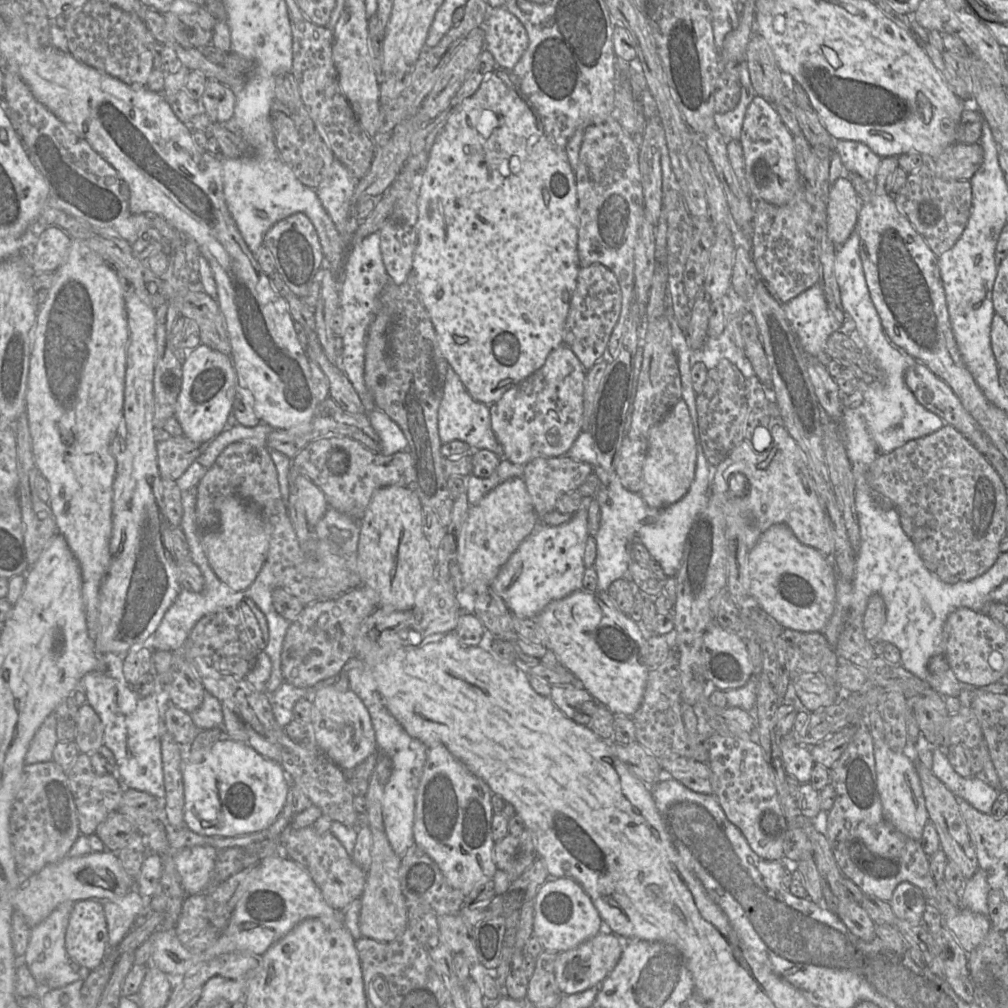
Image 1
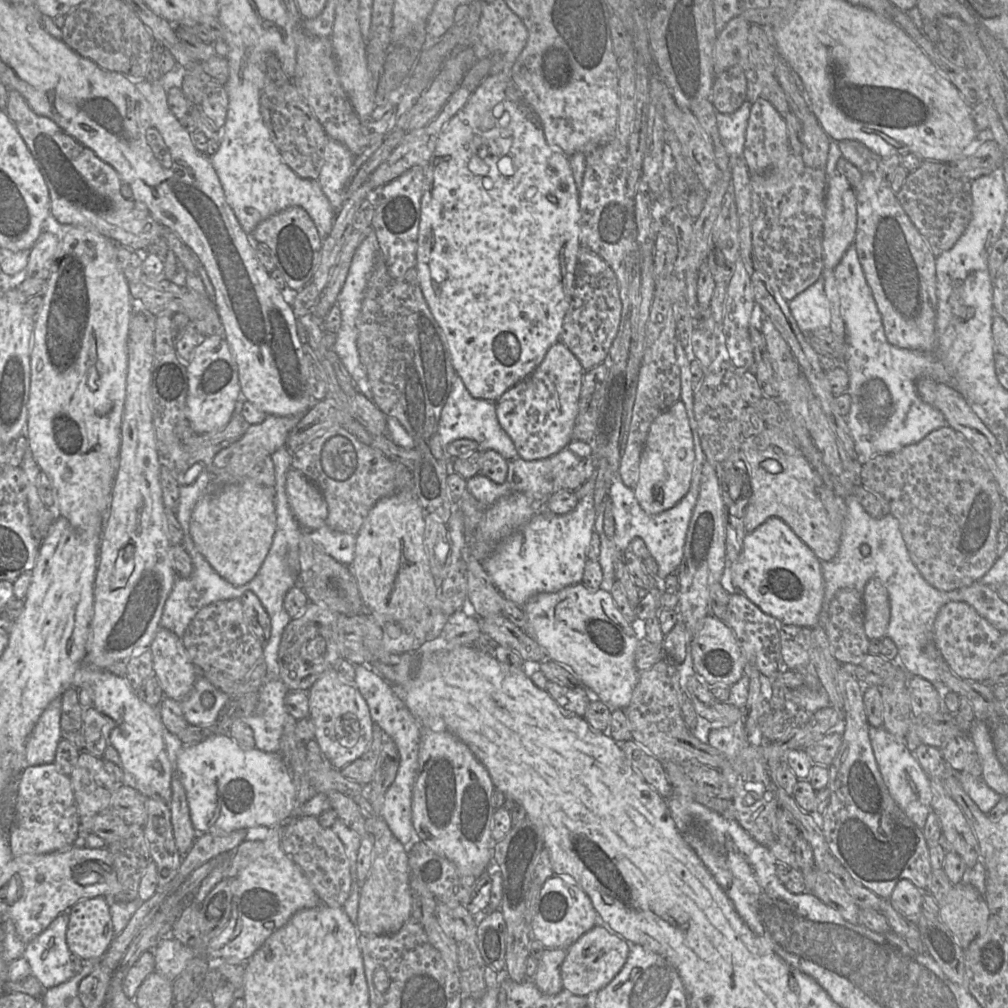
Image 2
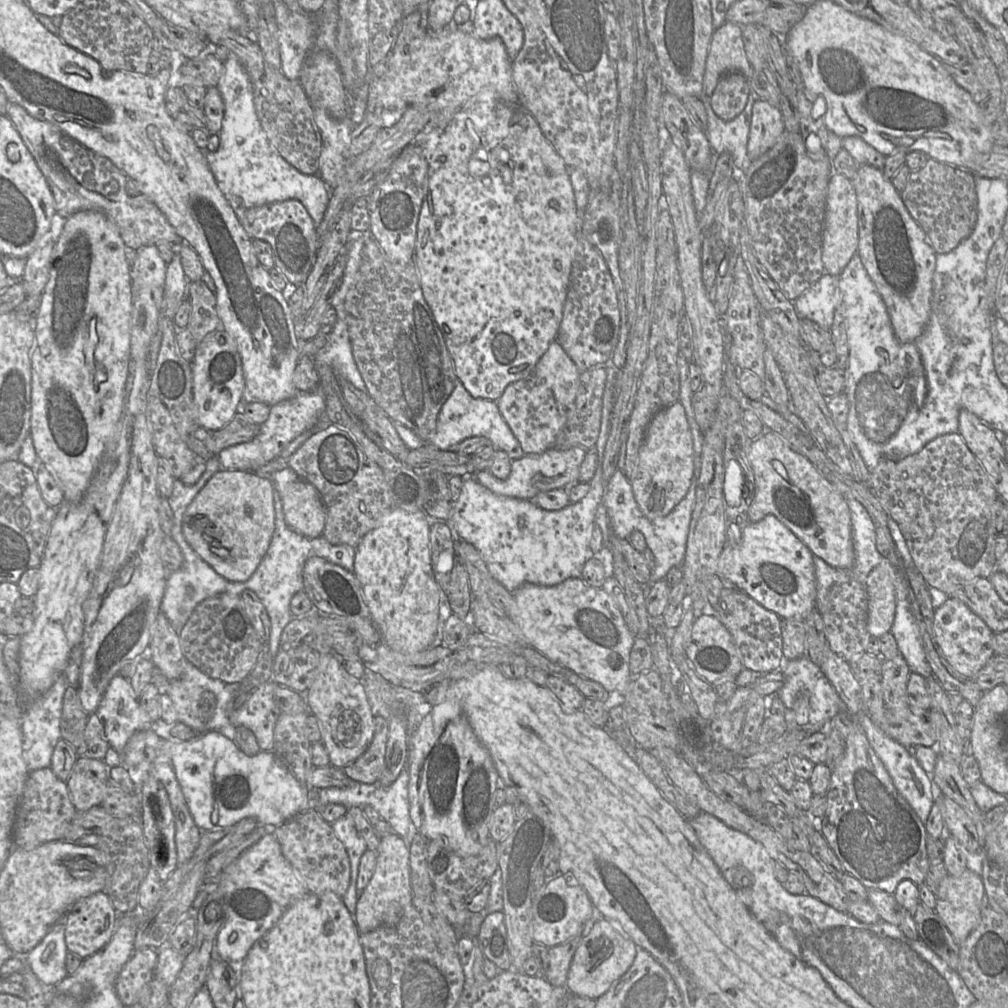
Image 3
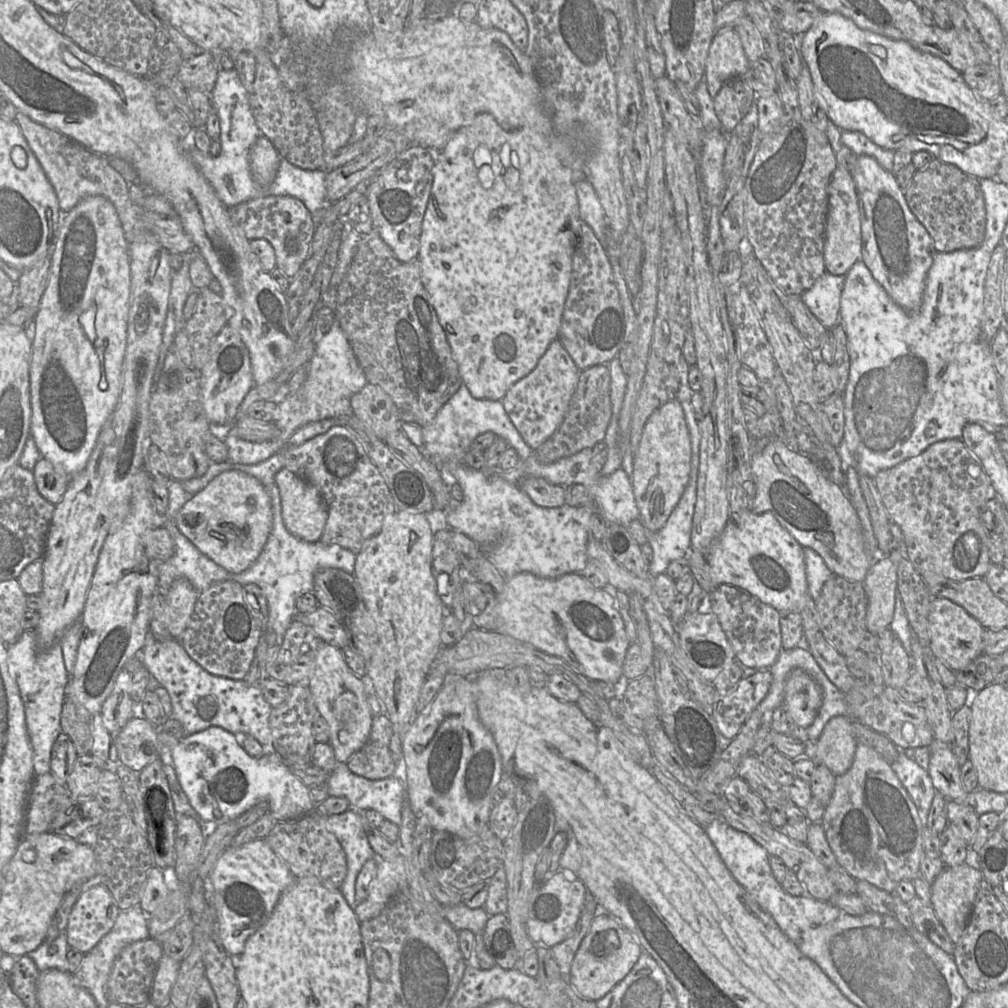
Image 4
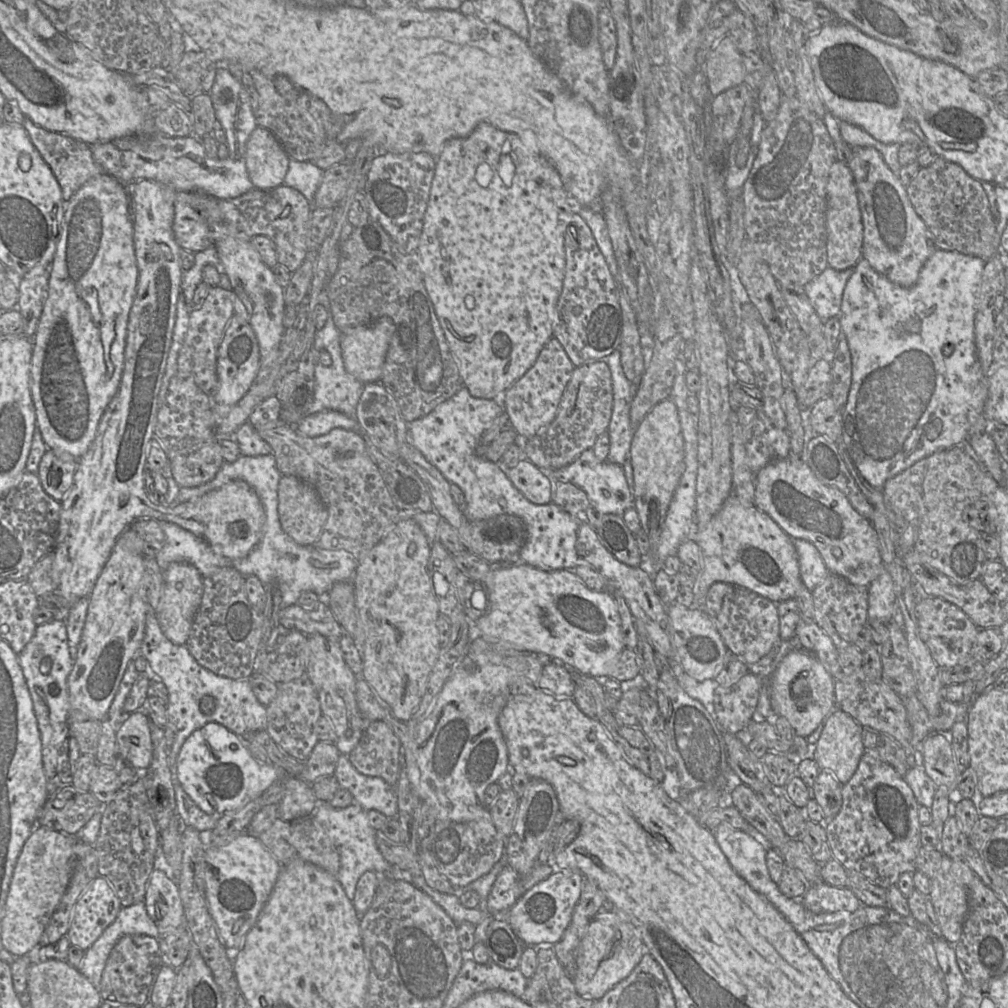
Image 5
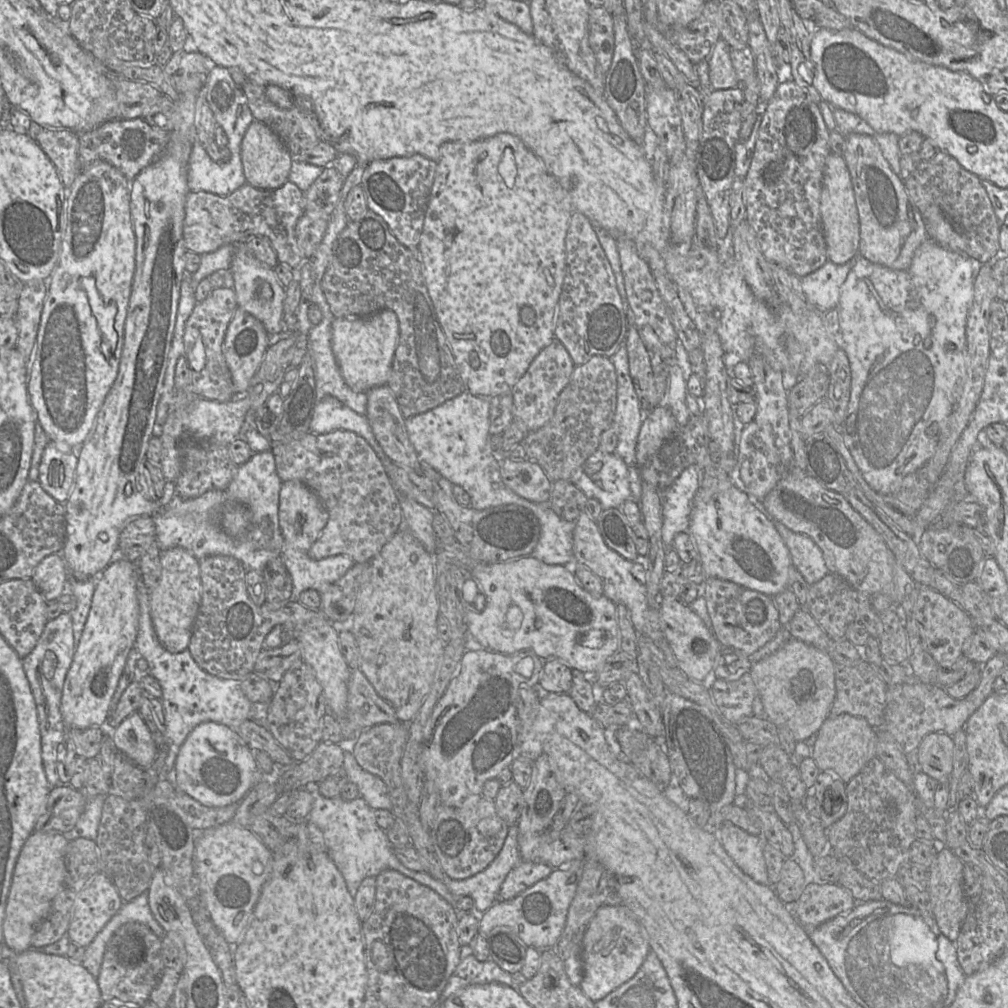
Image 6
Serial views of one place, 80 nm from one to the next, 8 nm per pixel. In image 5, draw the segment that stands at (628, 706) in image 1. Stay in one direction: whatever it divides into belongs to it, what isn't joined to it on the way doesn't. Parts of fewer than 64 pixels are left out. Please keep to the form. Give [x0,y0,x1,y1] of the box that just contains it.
[475,562,625,680]

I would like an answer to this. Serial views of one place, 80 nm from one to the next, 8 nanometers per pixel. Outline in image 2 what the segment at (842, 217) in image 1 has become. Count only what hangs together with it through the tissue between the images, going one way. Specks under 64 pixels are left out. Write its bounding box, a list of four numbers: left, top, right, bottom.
[822,174,857,270]

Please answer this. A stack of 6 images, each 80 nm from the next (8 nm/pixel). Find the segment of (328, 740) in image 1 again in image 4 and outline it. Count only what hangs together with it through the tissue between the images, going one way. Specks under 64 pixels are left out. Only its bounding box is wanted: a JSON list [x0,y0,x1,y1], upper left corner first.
[309,642,373,763]

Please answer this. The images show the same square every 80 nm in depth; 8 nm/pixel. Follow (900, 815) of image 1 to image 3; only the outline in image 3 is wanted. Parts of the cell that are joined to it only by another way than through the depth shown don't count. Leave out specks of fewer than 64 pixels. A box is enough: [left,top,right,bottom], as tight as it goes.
[858,711,933,824]

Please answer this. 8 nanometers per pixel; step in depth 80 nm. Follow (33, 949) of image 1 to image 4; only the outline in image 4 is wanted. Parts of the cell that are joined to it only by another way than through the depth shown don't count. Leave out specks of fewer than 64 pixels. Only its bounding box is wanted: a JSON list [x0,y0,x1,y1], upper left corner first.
[30,931,68,972]

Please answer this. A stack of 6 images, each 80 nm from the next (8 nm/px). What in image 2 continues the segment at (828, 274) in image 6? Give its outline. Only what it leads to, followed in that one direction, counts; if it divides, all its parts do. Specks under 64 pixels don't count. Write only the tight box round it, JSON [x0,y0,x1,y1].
[788,276,830,336]

